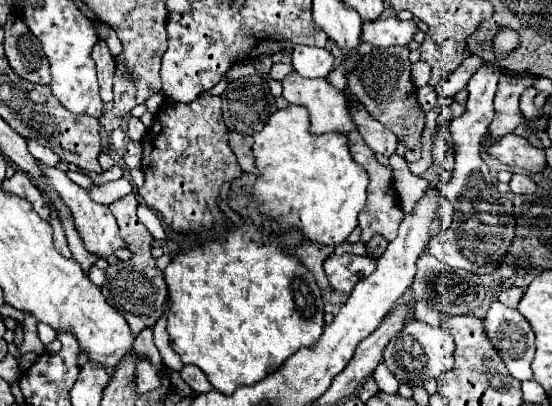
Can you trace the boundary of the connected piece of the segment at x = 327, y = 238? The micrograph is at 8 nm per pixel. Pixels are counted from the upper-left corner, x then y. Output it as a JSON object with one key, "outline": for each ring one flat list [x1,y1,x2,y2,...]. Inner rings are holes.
{"outline":[[290,105,286,109,278,109,268,125,260,133,254,135,252,145,256,165,260,169,260,175,252,187,252,197,258,201,258,209,266,217,274,217,280,223,280,233,288,231,290,227,300,227,304,237,316,243,324,245,338,245,346,241,346,237,356,229,358,213,366,205,366,189,370,183,368,173,362,169,360,163,354,161,348,137,344,133,326,133,326,135,314,135,310,133,310,117,308,109,302,105]]}

